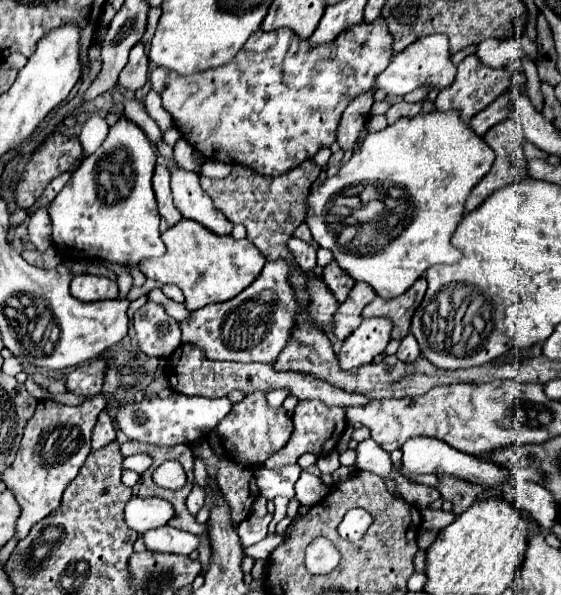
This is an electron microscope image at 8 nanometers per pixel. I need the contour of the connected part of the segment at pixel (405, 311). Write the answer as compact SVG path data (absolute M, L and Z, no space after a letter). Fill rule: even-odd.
M420 278L420 280L416 280L416 284L412 284L412 288L408 288L408 292L404 292L392 300L380 300L380 296L376 296L364 308L362 314L364 314L364 318L370 318L370 316L392 318L392 322L394 322L392 338L404 338L410 332L410 318L412 318L414 310L420 306L424 292L426 292L426 280Z

